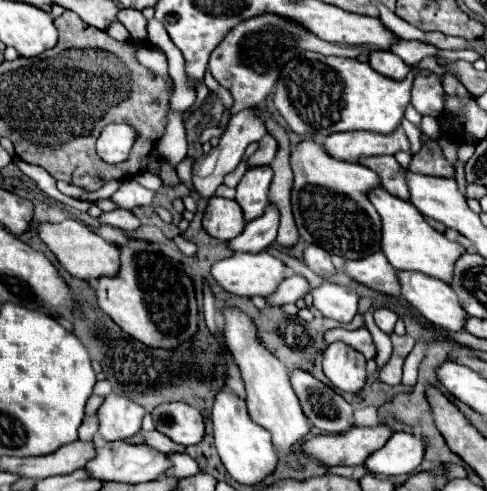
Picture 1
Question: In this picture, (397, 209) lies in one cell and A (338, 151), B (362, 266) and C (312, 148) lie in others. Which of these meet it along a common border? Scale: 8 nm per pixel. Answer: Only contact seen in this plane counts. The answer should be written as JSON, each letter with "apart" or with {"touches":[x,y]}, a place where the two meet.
{"A":"apart","B":{"touches":[389,261]},"C":{"touches":[378,215]}}

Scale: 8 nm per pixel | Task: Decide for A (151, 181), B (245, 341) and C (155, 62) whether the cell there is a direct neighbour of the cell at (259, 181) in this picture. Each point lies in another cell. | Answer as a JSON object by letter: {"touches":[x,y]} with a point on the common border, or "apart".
{"A":"apart","B":"apart","C":"apart"}

